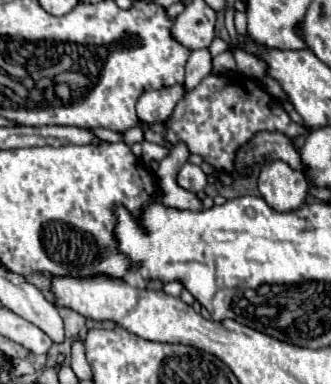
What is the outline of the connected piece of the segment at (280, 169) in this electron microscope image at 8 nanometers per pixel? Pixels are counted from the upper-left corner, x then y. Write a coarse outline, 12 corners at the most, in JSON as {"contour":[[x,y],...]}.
{"contour":[[288,164],[260,168],[258,190],[274,210],[304,206],[308,180]]}

